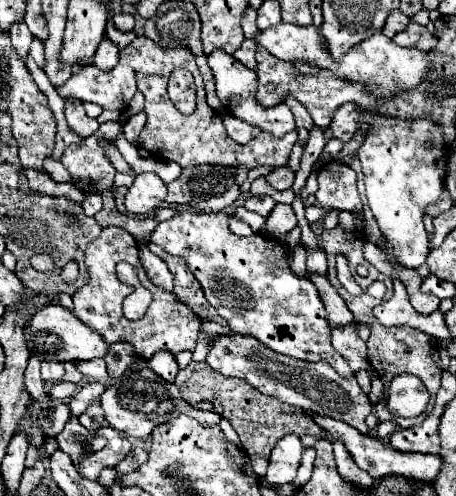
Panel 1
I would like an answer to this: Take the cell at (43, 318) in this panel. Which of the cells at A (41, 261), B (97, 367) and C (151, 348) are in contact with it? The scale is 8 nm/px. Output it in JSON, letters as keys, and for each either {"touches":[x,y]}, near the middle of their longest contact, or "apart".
{"A":"apart","B":{"touches":[88,359]},"C":{"touches":[90,327]}}

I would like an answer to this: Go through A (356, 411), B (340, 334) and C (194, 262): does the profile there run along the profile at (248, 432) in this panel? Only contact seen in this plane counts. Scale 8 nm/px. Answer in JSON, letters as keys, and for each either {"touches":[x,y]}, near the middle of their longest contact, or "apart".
{"A":{"touches":[253,387]},"B":"apart","C":"apart"}

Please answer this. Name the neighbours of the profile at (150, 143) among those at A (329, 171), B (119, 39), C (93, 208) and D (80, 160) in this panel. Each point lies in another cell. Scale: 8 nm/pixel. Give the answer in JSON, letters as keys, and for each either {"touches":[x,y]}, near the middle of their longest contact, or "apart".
{"A":"apart","B":{"touches":[128,43]},"C":"apart","D":"apart"}

